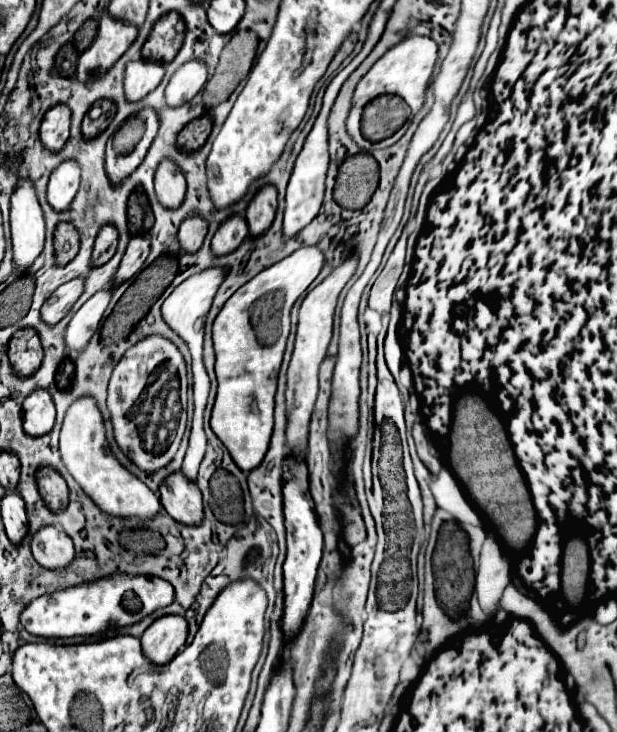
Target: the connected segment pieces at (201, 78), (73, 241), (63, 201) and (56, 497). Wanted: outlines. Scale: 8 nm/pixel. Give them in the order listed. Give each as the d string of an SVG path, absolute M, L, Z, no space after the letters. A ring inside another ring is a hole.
M190 61L182 65L166 87L166 107L180 107L188 103L206 83L206 65L202 61Z
M60 223L54 231L54 257L58 265L66 265L78 253L80 237L70 223Z
M64 161L52 175L50 175L50 183L48 183L48 191L46 191L46 199L48 205L54 207L54 211L64 211L80 185L80 169L74 161Z
M42 467L36 473L36 481L38 481L38 491L40 491L40 495L46 501L50 511L66 509L68 487L66 487L66 481L60 477L58 471L54 471L50 467Z

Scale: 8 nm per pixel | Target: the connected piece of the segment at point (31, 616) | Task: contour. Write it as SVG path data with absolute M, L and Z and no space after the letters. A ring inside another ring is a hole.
M114 575L94 583L70 587L52 595L34 599L20 615L24 629L44 639L90 637L112 627L126 627L142 621L146 615L168 607L174 601L174 587L158 577L146 575Z

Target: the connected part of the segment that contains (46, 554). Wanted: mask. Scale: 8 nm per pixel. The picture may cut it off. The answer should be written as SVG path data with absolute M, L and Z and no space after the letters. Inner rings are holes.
M50 525L32 537L32 555L44 569L62 569L74 561L74 543L64 531Z

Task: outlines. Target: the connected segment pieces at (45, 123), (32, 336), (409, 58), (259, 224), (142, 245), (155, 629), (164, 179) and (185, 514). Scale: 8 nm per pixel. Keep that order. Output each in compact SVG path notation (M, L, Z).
M66 105L52 107L40 125L40 141L48 151L60 151L68 139L70 129L70 109Z
M20 329L12 335L8 345L8 359L18 377L30 377L42 363L42 345L34 329Z
M418 35L406 37L402 43L398 43L388 53L384 53L372 65L372 69L360 79L360 83L356 85L356 91L354 91L354 97L352 97L352 109L350 109L348 123L346 123L348 135L352 137L352 141L358 143L364 151L372 149L372 143L360 141L360 113L362 113L364 105L368 105L378 95L394 93L394 95L402 97L404 101L408 101L408 107L412 109L412 115L418 113L418 109L424 103L424 93L426 93L432 69L436 65L436 59L438 59L438 45L430 37L418 37Z
M264 187L258 191L258 195L252 199L252 203L246 209L246 225L250 227L248 235L250 237L258 237L262 235L274 221L274 213L276 213L276 191L272 187Z
M132 237L126 247L126 253L122 257L122 263L118 265L118 271L112 279L114 287L132 279L142 269L148 253L150 253L150 239L148 237Z
M166 615L156 619L140 637L142 653L154 665L170 663L180 647L186 643L188 623L180 615Z
M164 161L158 165L154 187L162 207L178 209L182 205L184 193L186 193L186 181L182 171L172 161Z
M180 473L170 475L160 485L160 503L166 513L178 523L198 525L204 519L200 489L196 487L196 483L190 483Z

